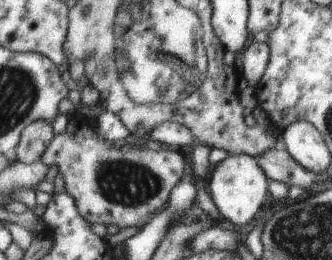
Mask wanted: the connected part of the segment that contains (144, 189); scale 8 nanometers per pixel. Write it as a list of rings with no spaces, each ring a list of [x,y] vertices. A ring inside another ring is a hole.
[[[75,113],[69,118],[67,129],[60,135],[54,135],[47,147],[41,162],[47,166],[54,165],[63,176],[67,194],[71,195],[79,213],[89,224],[98,223],[104,226],[116,225],[119,229],[142,227],[151,219],[151,215],[163,208],[172,192],[180,184],[185,175],[186,157],[178,149],[163,146],[161,150],[145,149],[117,149],[113,142],[103,139],[94,124],[87,118]]]

